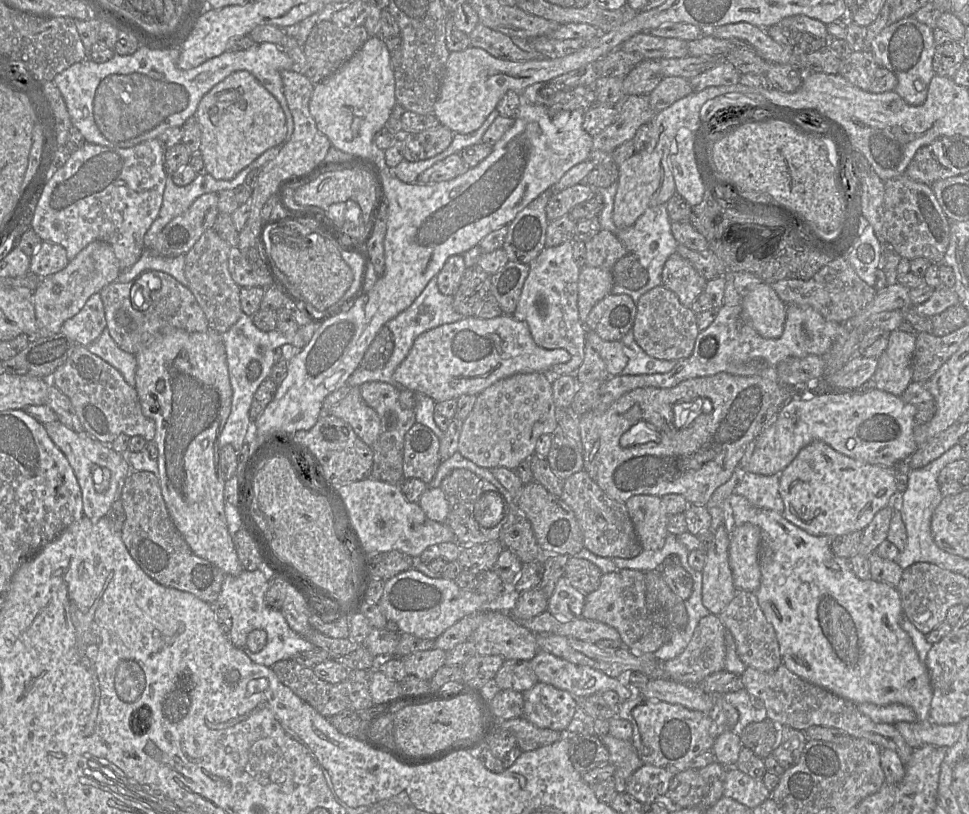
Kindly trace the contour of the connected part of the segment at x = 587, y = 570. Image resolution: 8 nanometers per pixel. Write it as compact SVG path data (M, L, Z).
M571 556L566 564L564 577L572 587L588 595L598 589L602 574L588 559Z

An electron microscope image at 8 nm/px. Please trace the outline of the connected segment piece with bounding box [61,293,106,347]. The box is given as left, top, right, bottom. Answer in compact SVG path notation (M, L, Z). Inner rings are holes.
M99 293L87 300L84 307L72 318L66 320L61 332L76 345L87 347L101 335L106 328L104 306Z

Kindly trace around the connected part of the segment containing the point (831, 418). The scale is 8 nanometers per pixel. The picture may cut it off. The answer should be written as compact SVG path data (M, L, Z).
M877 388L866 391L831 391L810 396L800 394L800 397L787 402L773 422L755 439L754 450L745 471L760 475L780 474L799 451L813 441L822 441L837 452L858 461L893 467L897 462L907 461L918 448L914 440L915 414L916 408L904 402L901 396Z

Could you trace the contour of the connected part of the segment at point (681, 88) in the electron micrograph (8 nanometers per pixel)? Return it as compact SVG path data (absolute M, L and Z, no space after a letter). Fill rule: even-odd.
M665 77L649 94L649 104L653 112L658 114L692 92L693 88L688 79Z

